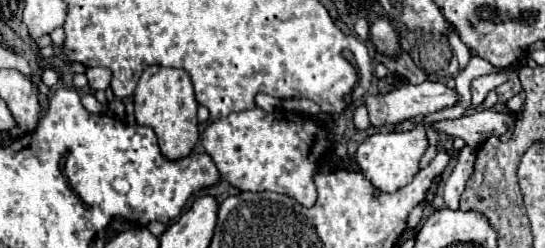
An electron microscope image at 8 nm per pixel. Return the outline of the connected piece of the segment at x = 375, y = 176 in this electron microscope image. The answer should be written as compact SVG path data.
M415 127L413 131L403 133L373 133L369 135L357 149L357 165L363 177L375 187L377 193L395 193L397 189L411 183L415 173L419 171L419 159L427 149L425 131Z

